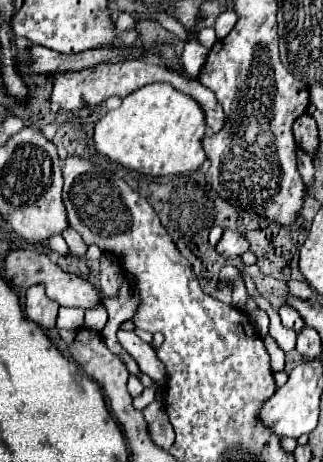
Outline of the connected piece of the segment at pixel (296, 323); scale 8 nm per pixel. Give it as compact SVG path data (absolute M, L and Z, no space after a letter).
M286 304L280 308L280 318L282 318L282 324L286 328L292 328L294 332L300 332L306 326L304 320L300 318L300 314L292 306L286 306Z

